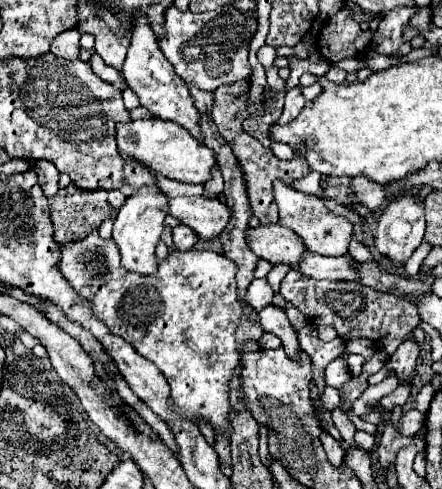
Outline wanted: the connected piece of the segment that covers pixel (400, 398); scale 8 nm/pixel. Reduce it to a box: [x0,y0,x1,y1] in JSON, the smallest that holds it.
[380,384,410,413]

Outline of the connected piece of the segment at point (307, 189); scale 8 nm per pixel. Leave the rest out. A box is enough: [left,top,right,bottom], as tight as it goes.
[293,172,321,194]

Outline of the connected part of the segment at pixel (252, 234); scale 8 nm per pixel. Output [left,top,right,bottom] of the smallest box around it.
[247,224,305,266]

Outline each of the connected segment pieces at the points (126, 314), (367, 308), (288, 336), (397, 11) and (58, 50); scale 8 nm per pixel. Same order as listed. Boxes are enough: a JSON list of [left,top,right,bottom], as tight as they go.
[[61,232,255,432],[281,270,421,356],[259,306,301,360],[373,6,417,55],[51,28,81,60]]

